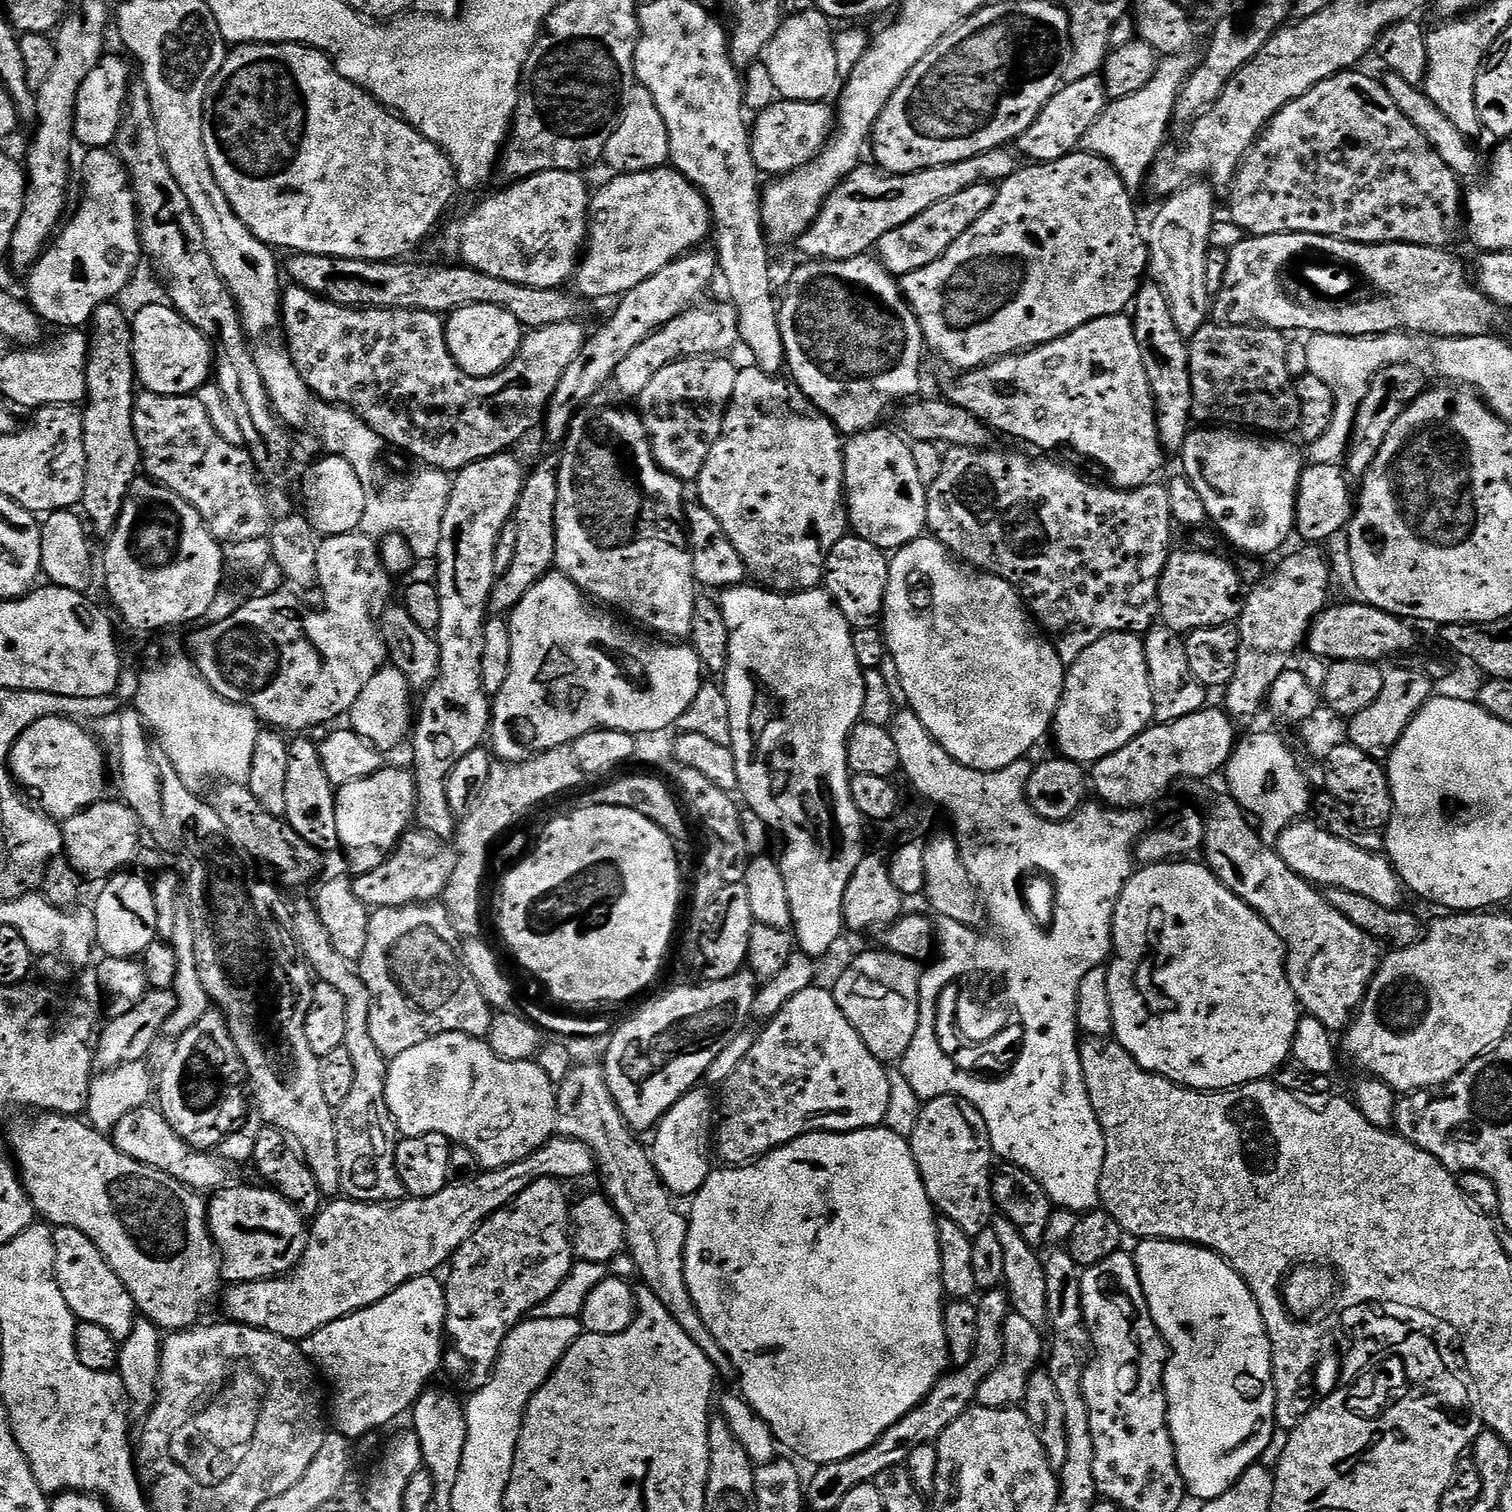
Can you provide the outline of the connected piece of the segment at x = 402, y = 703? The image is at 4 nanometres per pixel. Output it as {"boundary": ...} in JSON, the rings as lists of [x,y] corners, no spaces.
{"boundary":[[[385,666],[366,682],[362,694],[358,694],[358,702],[348,711],[347,723],[353,732],[366,738],[381,754],[388,754],[391,748],[409,739],[414,728],[414,693],[412,687],[402,678],[397,668]]]}

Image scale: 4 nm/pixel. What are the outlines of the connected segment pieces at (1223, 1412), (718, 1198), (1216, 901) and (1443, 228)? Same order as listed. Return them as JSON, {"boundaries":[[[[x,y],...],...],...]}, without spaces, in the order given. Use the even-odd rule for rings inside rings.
{"boundaries":[[[[1141,1239],[1134,1251],[1136,1269],[1140,1285],[1144,1291],[1144,1297],[1148,1303],[1150,1314],[1158,1326],[1158,1330],[1164,1335],[1164,1341],[1168,1344],[1168,1365],[1164,1367],[1164,1393],[1168,1399],[1168,1429],[1172,1435],[1172,1445],[1176,1451],[1178,1470],[1184,1479],[1184,1487],[1187,1495],[1199,1502],[1207,1502],[1226,1494],[1234,1482],[1252,1464],[1259,1461],[1261,1454],[1269,1445],[1271,1436],[1276,1431],[1276,1387],[1272,1381],[1272,1351],[1270,1350],[1270,1338],[1266,1334],[1266,1326],[1262,1322],[1262,1314],[1258,1310],[1258,1302],[1254,1302],[1254,1294],[1246,1286],[1246,1282],[1231,1266],[1216,1252],[1208,1248],[1199,1248],[1197,1244],[1181,1244],[1178,1240],[1146,1240]]],[[[883,1126],[879,1128],[863,1128],[857,1132],[811,1132],[794,1142],[790,1142],[781,1148],[775,1148],[761,1156],[759,1160],[754,1160],[750,1164],[743,1166],[720,1166],[709,1174],[706,1182],[694,1197],[696,1209],[690,1212],[688,1222],[688,1237],[686,1238],[686,1250],[684,1251],[684,1269],[686,1270],[686,1286],[690,1290],[690,1298],[694,1298],[694,1306],[698,1306],[698,1314],[702,1314],[702,1322],[714,1334],[714,1338],[722,1346],[722,1350],[732,1359],[732,1367],[735,1375],[740,1375],[739,1391],[747,1400],[757,1417],[760,1417],[768,1424],[776,1440],[781,1445],[784,1444],[793,1452],[793,1457],[801,1456],[804,1460],[809,1460],[812,1466],[829,1464],[830,1462],[842,1462],[842,1458],[850,1458],[862,1454],[890,1426],[898,1423],[903,1416],[910,1414],[910,1410],[917,1408],[920,1403],[930,1394],[932,1387],[940,1380],[941,1376],[950,1368],[950,1357],[948,1355],[948,1343],[946,1342],[946,1330],[944,1329],[944,1306],[946,1297],[942,1286],[942,1262],[938,1254],[938,1234],[936,1233],[937,1213],[932,1207],[930,1198],[926,1194],[926,1186],[920,1177],[918,1166],[914,1162],[912,1145],[905,1137],[891,1132],[889,1128]]],[[[1169,862],[1166,864],[1149,864],[1141,867],[1139,870],[1133,871],[1132,876],[1129,877],[1125,888],[1121,892],[1121,896],[1117,898],[1112,922],[1112,946],[1114,951],[1111,954],[1107,969],[1108,981],[1110,982],[1110,1006],[1112,1007],[1112,1017],[1114,1018],[1114,1026],[1112,1027],[1114,1040],[1115,1043],[1122,1045],[1122,1047],[1134,1057],[1138,1062],[1138,1066],[1142,1066],[1148,1072],[1153,1072],[1156,1076],[1165,1076],[1166,1079],[1172,1080],[1176,1084],[1181,1084],[1183,1088],[1195,1088],[1198,1092],[1222,1092],[1230,1088],[1240,1088],[1244,1084],[1254,1083],[1255,1080],[1269,1079],[1269,1077],[1285,1067],[1286,1061],[1292,1055],[1292,1043],[1294,1042],[1296,1027],[1302,1015],[1302,1009],[1300,1005],[1297,1004],[1296,995],[1288,981],[1284,944],[1278,938],[1278,934],[1274,934],[1274,930],[1270,930],[1270,926],[1267,922],[1254,910],[1250,910],[1250,906],[1246,906],[1246,902],[1242,902],[1238,899],[1203,863]]],[[[1361,70],[1338,72],[1336,75],[1318,82],[1302,98],[1294,98],[1294,102],[1286,105],[1281,112],[1272,117],[1272,121],[1264,127],[1252,149],[1244,156],[1244,161],[1236,170],[1236,177],[1230,185],[1232,197],[1228,200],[1228,212],[1232,220],[1241,228],[1241,233],[1250,236],[1265,236],[1266,234],[1282,234],[1297,232],[1298,234],[1318,234],[1330,238],[1342,238],[1359,244],[1389,244],[1390,242],[1406,242],[1418,246],[1434,246],[1448,248],[1456,240],[1456,235],[1462,232],[1462,188],[1461,181],[1432,149],[1431,142],[1417,130],[1402,110],[1395,105],[1393,98],[1385,90],[1379,79],[1367,76]]]]}

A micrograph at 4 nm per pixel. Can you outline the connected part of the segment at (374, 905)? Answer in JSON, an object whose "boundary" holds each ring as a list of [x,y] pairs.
{"boundary":[[[409,830],[401,836],[396,851],[382,862],[382,866],[352,880],[352,889],[372,910],[401,908],[407,904],[430,904],[443,897],[450,874],[454,874],[457,855],[449,841],[423,830]]]}

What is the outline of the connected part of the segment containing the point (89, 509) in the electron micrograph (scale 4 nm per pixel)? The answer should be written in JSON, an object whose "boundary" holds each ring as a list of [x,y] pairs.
{"boundary":[[[116,302],[103,304],[92,315],[86,366],[88,395],[82,408],[86,446],[86,482],[82,509],[91,531],[95,535],[97,532],[101,538],[112,535],[130,486],[142,472],[138,434],[134,430],[138,381],[132,349],[132,321],[127,315],[124,317],[118,305]]]}

